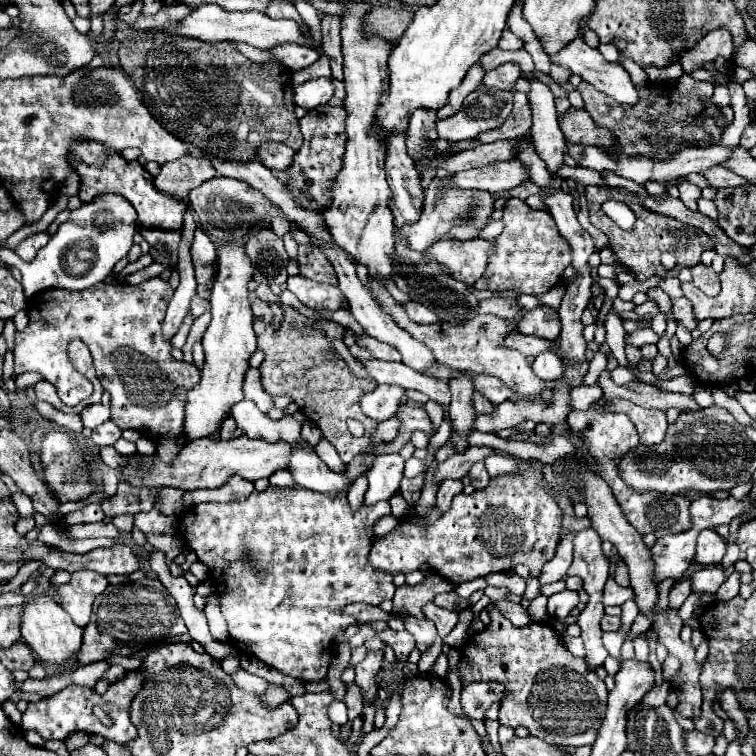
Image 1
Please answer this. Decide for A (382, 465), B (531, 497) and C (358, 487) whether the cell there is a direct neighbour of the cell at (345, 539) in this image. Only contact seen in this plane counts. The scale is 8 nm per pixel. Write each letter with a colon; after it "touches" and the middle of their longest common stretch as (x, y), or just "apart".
A: touches (375, 503)
B: touches (371, 565)
C: touches (350, 506)

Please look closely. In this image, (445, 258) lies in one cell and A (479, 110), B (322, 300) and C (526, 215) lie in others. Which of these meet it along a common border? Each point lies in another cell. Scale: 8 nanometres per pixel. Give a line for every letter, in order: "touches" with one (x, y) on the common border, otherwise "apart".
A: apart
B: apart
C: touches (486, 264)

